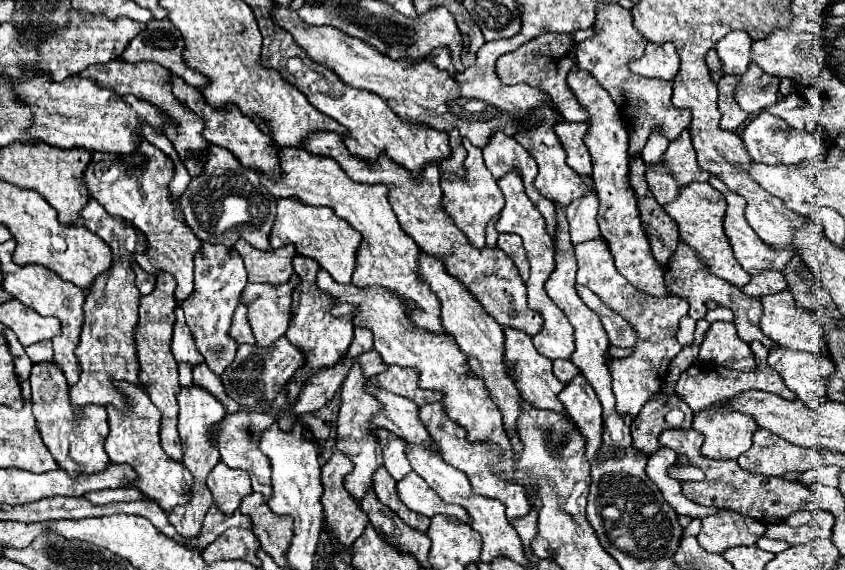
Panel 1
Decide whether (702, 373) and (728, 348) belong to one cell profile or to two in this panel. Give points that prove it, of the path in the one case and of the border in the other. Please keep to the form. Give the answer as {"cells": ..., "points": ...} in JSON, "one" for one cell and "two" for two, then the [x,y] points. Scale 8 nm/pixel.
{"cells":"two","points":[[699,361],[737,372],[756,372],[757,363],[749,343]]}

